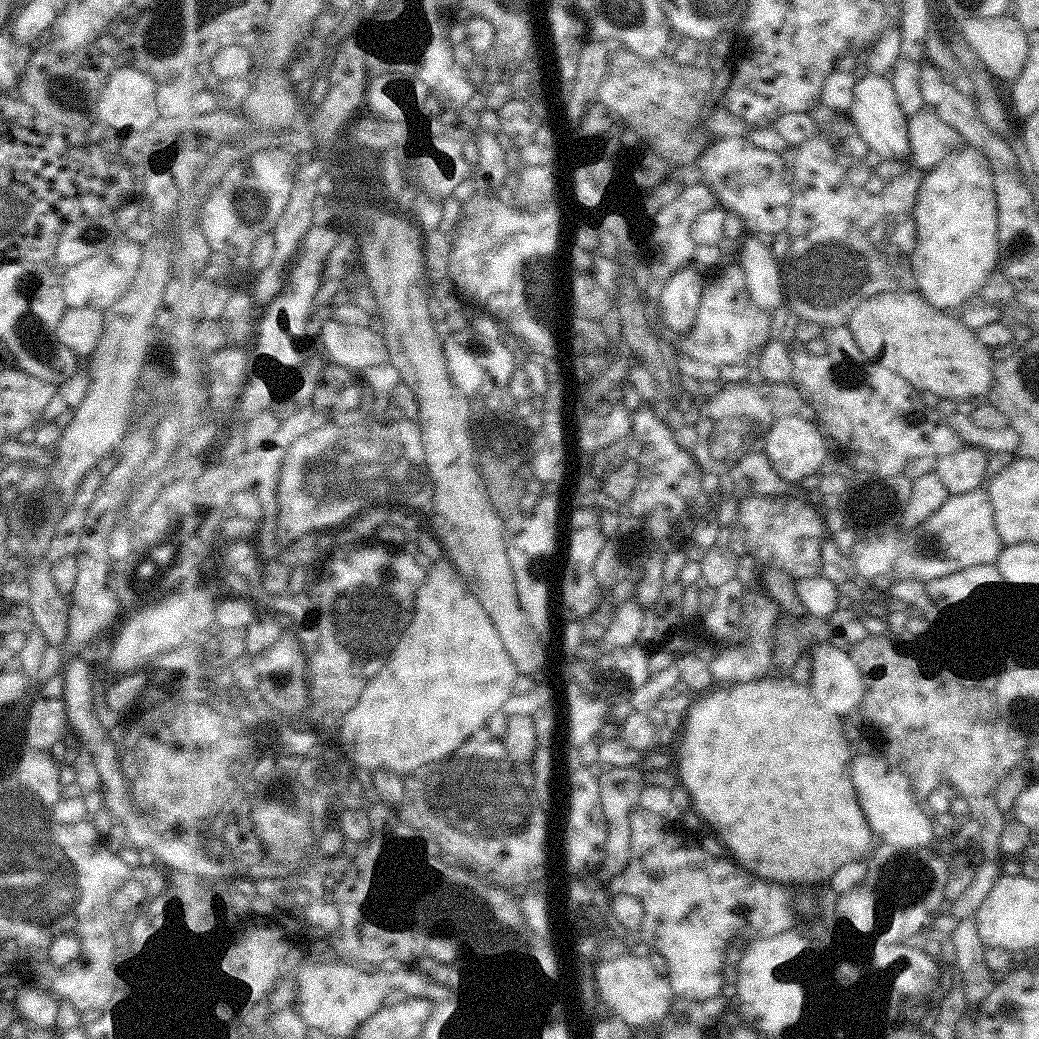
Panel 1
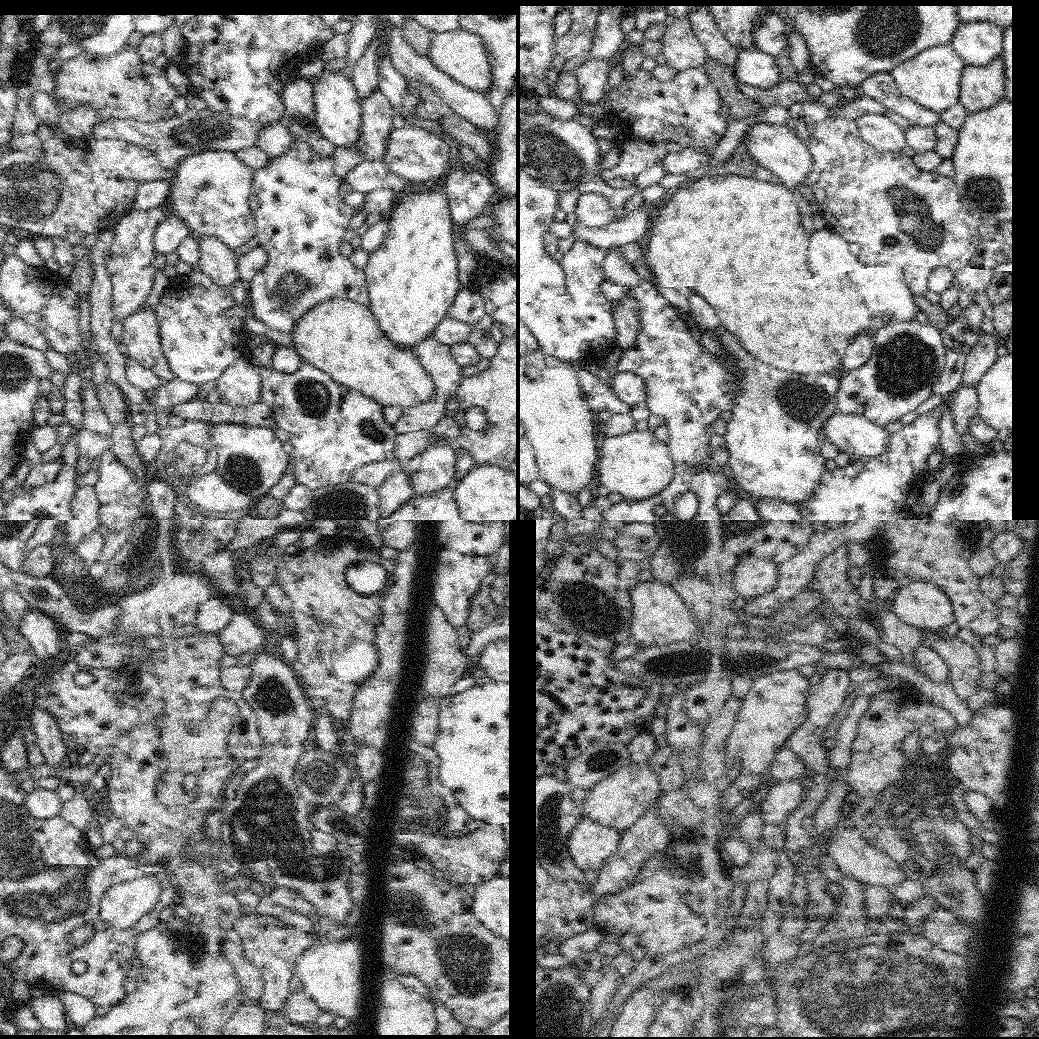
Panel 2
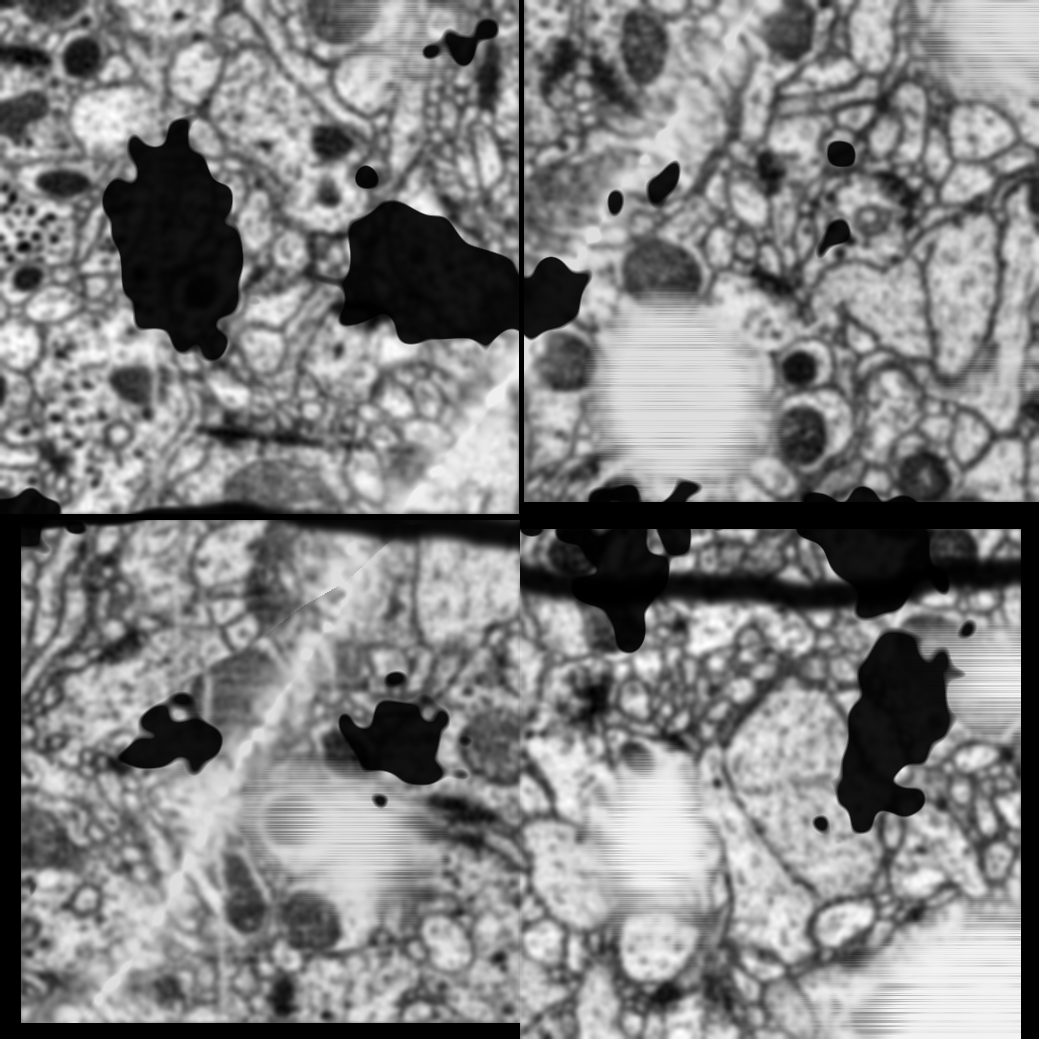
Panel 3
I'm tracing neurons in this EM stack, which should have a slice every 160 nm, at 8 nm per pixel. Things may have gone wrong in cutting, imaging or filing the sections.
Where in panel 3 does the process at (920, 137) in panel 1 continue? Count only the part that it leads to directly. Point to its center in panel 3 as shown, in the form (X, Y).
(976, 131)

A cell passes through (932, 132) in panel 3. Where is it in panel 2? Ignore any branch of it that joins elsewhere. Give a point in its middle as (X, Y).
(378, 112)

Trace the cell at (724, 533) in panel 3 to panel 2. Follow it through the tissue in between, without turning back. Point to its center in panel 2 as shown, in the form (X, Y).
(719, 48)

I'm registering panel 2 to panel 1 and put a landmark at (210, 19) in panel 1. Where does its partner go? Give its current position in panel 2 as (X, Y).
(735, 540)

